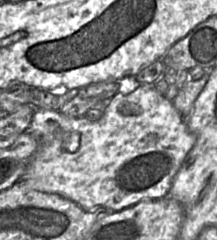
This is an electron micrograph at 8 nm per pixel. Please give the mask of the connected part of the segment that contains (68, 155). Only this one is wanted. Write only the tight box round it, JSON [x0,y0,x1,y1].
[23,85,196,211]

